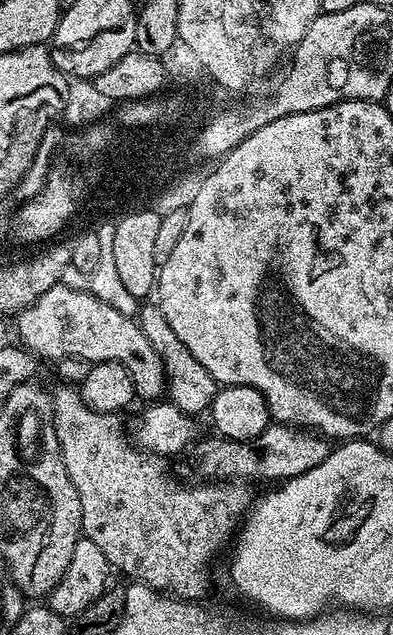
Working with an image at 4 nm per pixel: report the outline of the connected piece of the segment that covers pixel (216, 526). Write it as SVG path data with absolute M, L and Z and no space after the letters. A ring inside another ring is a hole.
M53 389L51 393L53 399L53 426L57 428L57 438L61 448L61 458L67 467L67 475L71 475L71 483L75 483L75 491L79 495L81 504L81 532L84 540L95 543L99 551L109 561L114 570L122 569L123 572L137 583L150 585L155 590L164 591L174 598L197 603L202 600L201 596L209 589L209 568L213 565L213 560L224 551L230 548L239 526L247 513L247 504L245 505L244 488L236 484L229 483L197 483L201 485L176 485L175 482L169 481L170 462L164 457L159 457L155 453L147 453L144 449L137 448L132 440L127 436L127 425L124 425L122 419L115 413L100 413L92 409L87 402L81 398L80 392L73 389Z

